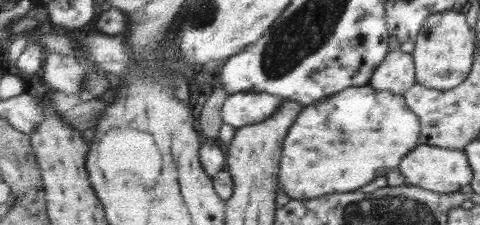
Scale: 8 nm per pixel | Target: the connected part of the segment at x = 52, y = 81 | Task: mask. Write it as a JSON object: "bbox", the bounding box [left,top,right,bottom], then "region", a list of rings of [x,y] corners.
{"bbox":[43,53,86,94],"region":[[[50,53],[43,64],[43,79],[47,87],[66,94],[83,92],[82,81],[86,71],[73,54]]]}

